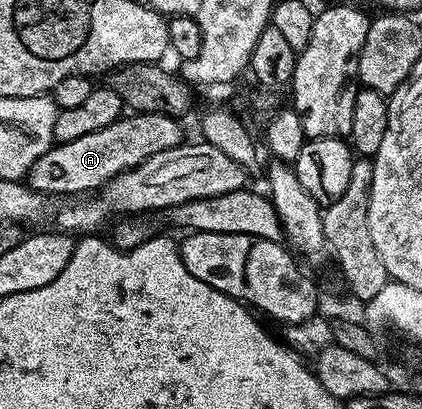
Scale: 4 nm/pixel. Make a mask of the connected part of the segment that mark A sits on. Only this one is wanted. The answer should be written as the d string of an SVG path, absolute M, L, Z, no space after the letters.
M128 113L114 120L98 133L86 133L75 141L54 145L29 169L26 176L28 186L44 195L75 195L99 192L118 173L126 173L142 165L154 153L180 146L185 138L179 118L168 115Z

